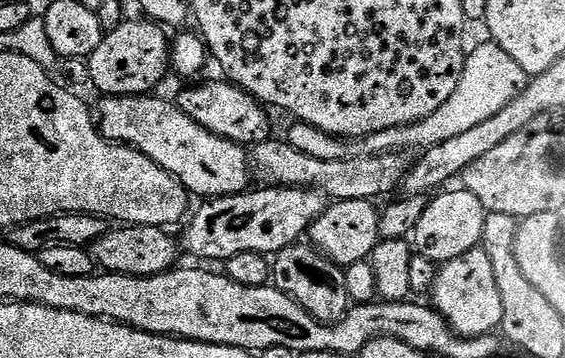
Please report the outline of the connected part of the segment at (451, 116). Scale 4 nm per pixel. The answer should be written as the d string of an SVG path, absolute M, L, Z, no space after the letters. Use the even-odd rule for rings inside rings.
M491 40L484 43L476 51L469 53L464 62L462 80L458 82L458 88L454 88L454 96L438 108L426 120L418 120L409 126L398 128L386 128L382 132L374 132L365 138L357 138L352 141L336 138L332 134L322 132L322 128L314 128L310 124L296 120L291 124L286 140L298 152L306 152L306 156L314 156L314 160L342 160L343 158L369 158L379 154L398 154L416 150L423 152L434 148L434 144L446 144L453 136L459 136L470 128L478 128L478 124L498 116L511 102L520 97L526 86L526 75L501 46L497 46Z

